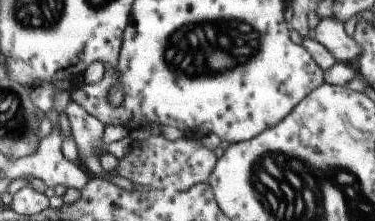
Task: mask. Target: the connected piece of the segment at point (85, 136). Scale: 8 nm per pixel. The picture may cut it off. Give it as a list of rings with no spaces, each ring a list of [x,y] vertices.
[[[68,100],[64,109],[77,151],[76,162],[90,177],[107,178],[108,174],[100,166],[100,155],[106,149],[102,142],[104,126],[74,101]]]

